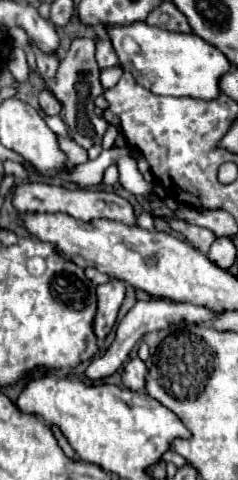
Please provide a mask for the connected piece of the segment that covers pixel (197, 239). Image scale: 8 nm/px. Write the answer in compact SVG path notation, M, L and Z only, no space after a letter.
M168 220L168 222L170 222L170 226L172 226L176 232L182 232L182 234L186 236L186 240L188 240L194 248L198 248L200 252L204 252L204 254L210 250L212 242L216 240L214 232L210 232L208 228L188 226L186 222L176 222L176 220Z

